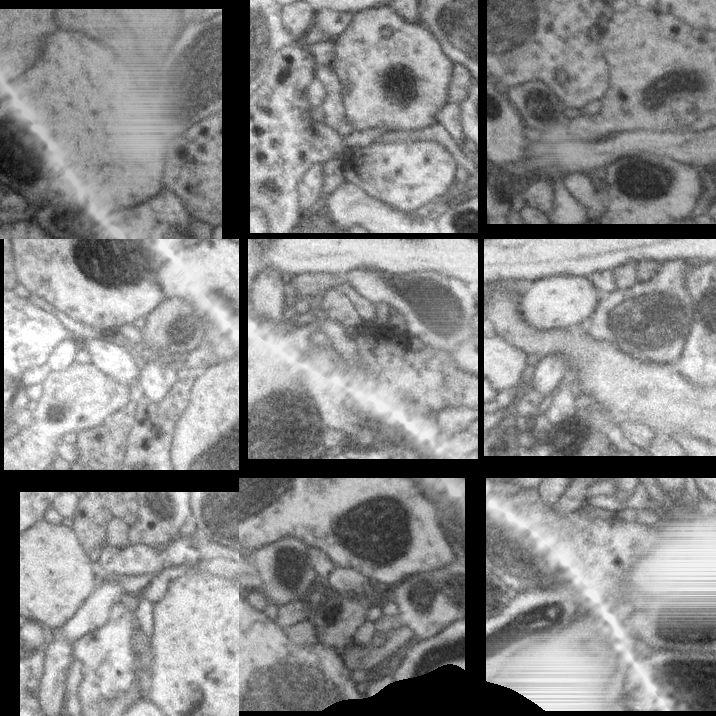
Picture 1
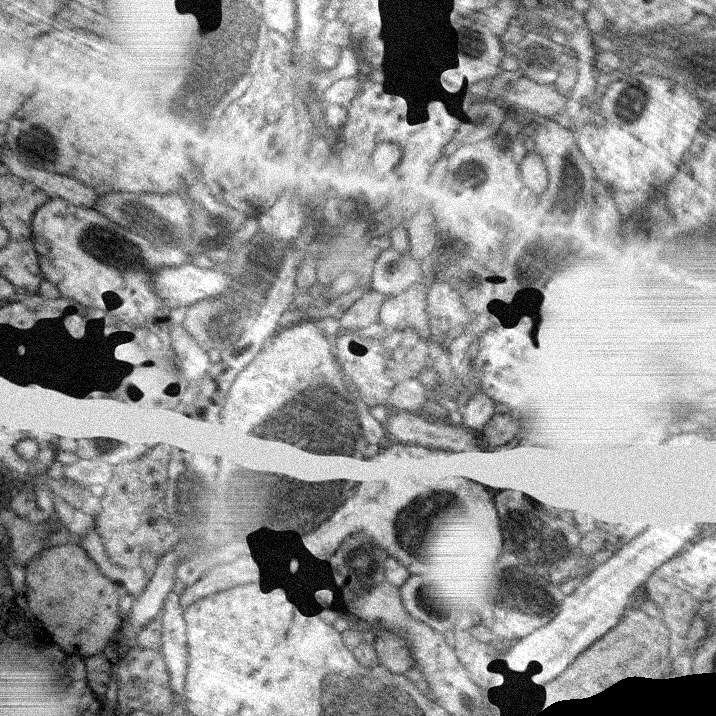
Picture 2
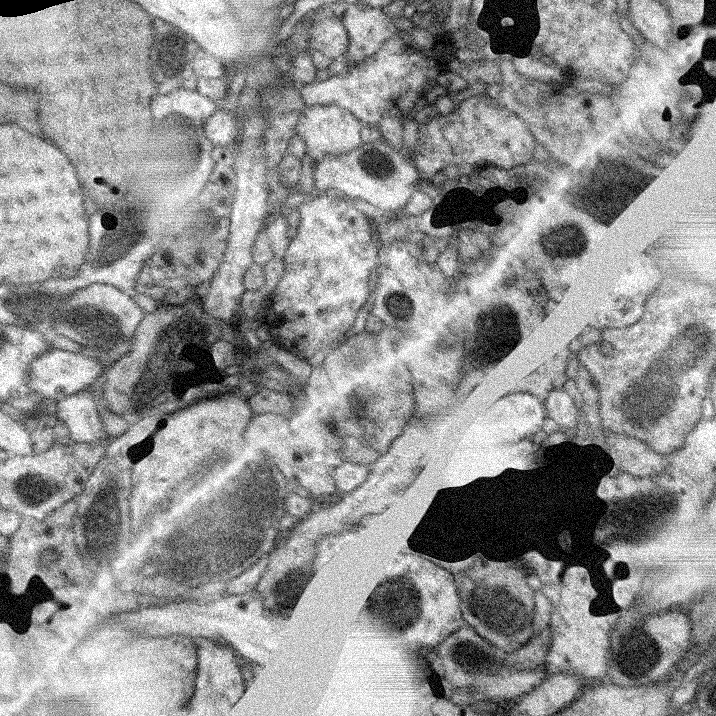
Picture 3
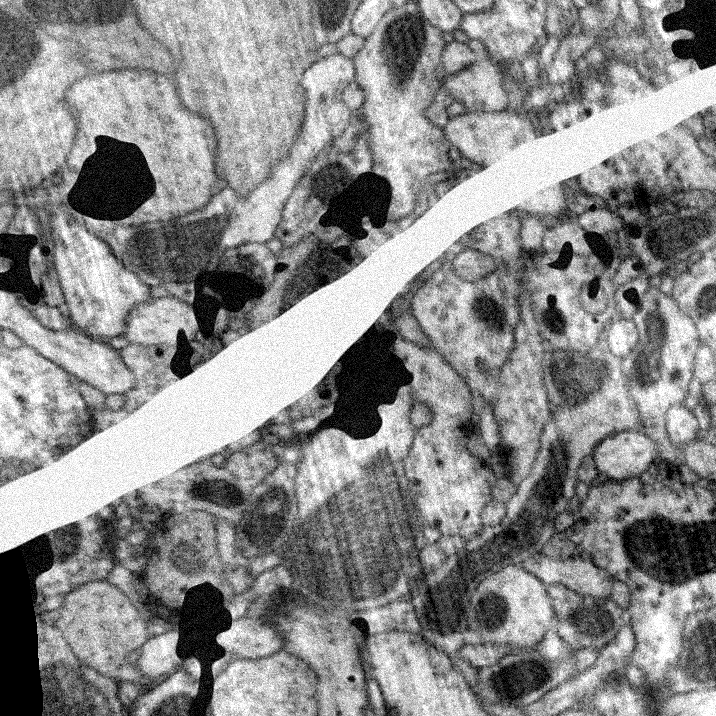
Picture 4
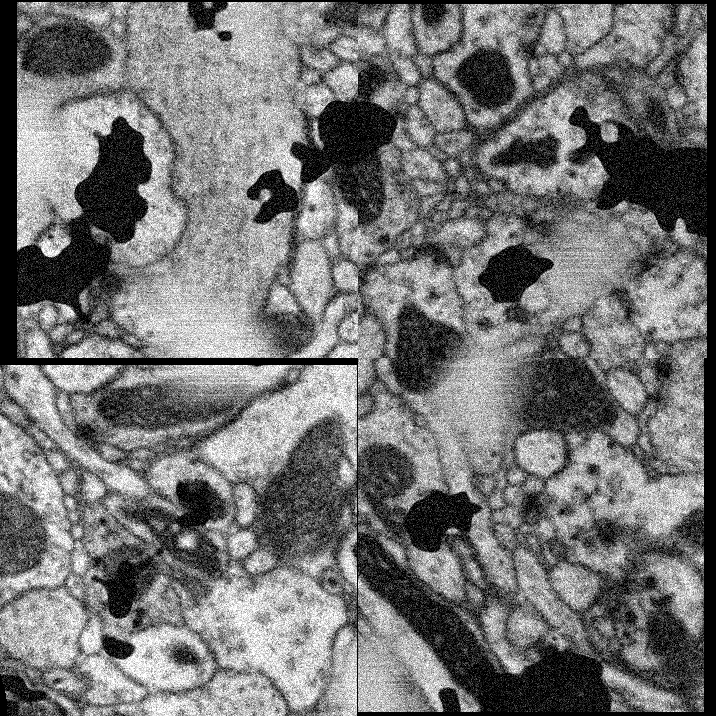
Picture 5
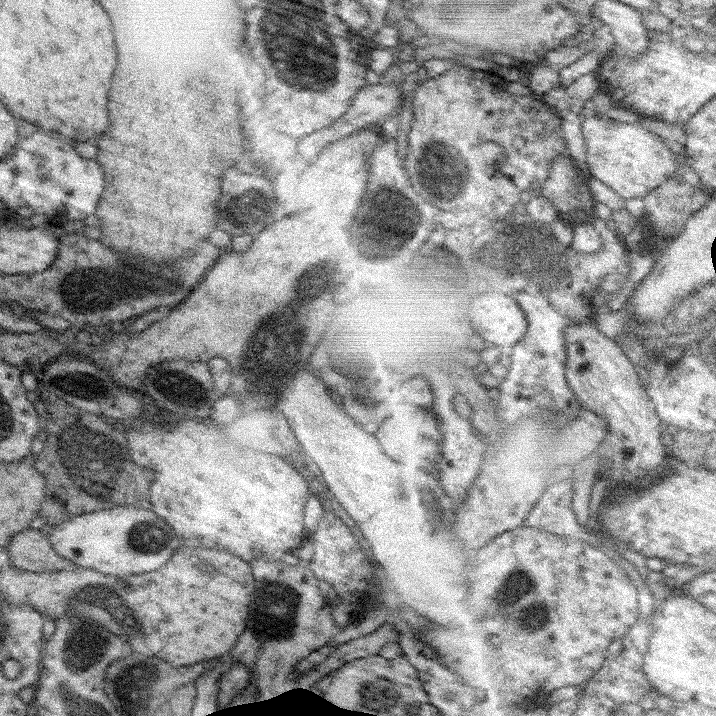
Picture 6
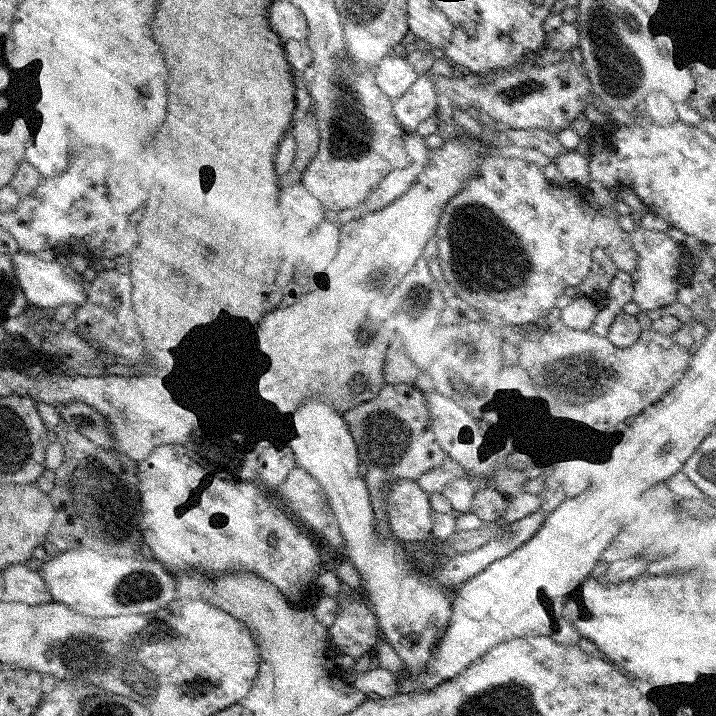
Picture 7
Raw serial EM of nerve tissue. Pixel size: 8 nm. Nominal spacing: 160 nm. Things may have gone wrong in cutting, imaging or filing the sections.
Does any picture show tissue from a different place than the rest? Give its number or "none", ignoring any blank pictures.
none

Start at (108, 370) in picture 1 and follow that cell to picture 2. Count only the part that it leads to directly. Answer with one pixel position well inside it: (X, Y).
(126, 352)

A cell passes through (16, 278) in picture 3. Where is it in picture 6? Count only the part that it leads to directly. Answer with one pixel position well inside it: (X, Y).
(44, 46)

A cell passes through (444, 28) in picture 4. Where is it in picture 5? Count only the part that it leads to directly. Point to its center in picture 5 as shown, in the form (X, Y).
(397, 27)

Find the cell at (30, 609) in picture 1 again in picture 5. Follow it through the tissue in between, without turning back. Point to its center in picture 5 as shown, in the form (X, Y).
(42, 629)

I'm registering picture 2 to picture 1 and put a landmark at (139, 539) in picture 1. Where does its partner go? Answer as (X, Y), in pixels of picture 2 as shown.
(163, 554)

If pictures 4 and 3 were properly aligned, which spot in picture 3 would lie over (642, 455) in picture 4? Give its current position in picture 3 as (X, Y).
(527, 425)

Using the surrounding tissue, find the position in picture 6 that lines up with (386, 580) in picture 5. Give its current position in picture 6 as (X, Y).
(361, 466)

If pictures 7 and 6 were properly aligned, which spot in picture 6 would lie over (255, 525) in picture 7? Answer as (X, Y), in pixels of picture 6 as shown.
(237, 464)

